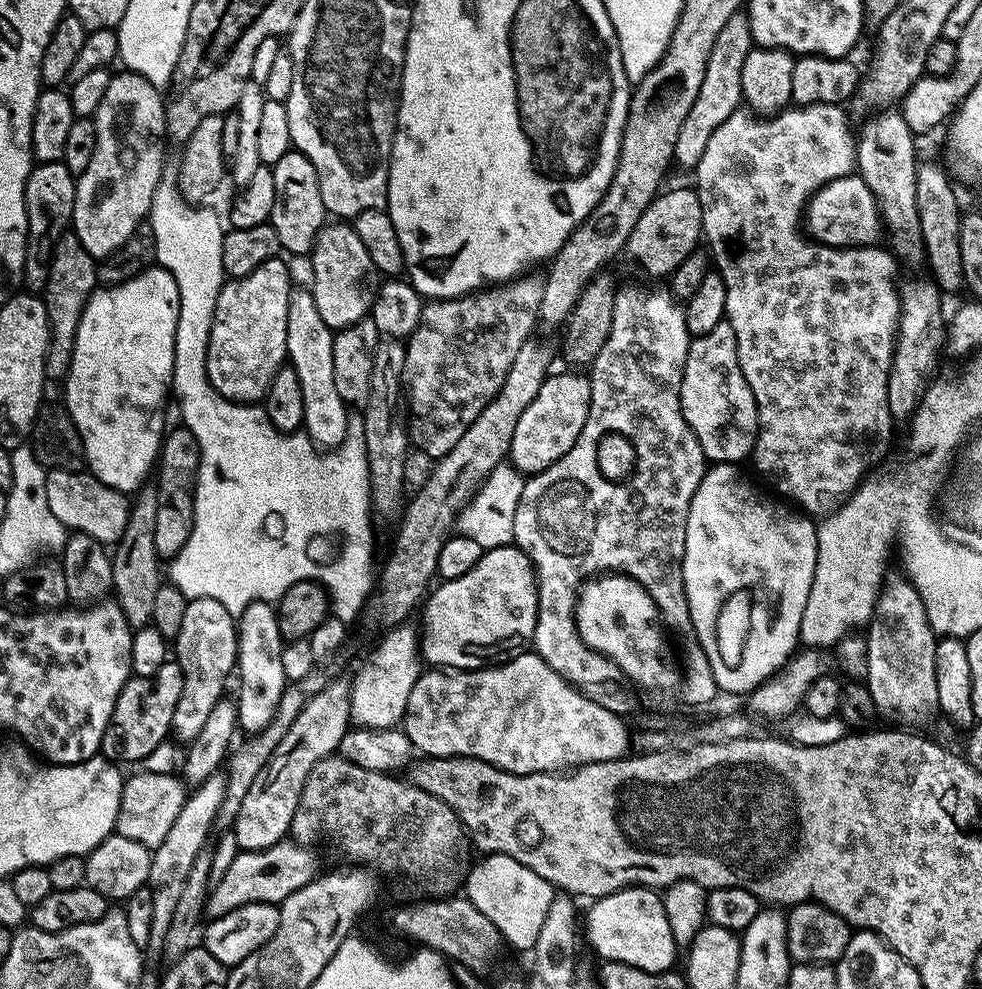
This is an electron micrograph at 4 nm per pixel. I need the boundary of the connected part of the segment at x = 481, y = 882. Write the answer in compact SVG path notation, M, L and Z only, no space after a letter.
M489 853L485 855L464 880L464 896L480 914L490 919L500 932L501 939L524 952L531 948L538 940L542 923L545 922L550 902L556 895L552 884L539 878L538 874L529 867L510 858L509 855Z

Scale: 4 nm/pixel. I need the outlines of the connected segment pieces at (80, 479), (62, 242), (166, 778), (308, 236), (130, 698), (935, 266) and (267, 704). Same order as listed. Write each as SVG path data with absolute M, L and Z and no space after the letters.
M57 468L51 469L45 475L44 489L50 514L54 514L54 518L58 518L64 528L90 534L90 538L105 546L115 546L122 538L130 511L130 500L125 493L106 486L87 470L67 472Z
M75 234L60 237L50 262L50 274L42 293L46 314L50 318L50 342L46 354L44 375L49 381L62 382L68 376L70 362L74 358L74 338L78 334L78 322L86 302L98 287L98 261L86 254L86 246L78 242Z
M137 770L132 777L129 775L125 779L118 806L115 835L142 842L142 846L150 850L162 846L170 826L174 826L174 818L178 818L178 810L182 810L185 799L186 785L179 775Z
M295 150L282 154L271 169L274 174L274 210L270 223L274 234L278 234L278 242L285 253L307 257L316 235L326 223L322 190L318 190L318 174L310 158Z
M175 662L164 664L162 670L158 670L158 674L153 676L133 675L129 678L126 686L122 686L122 694L118 694L114 714L100 743L100 752L104 759L113 762L143 762L146 754L154 750L154 746L169 739L174 710L178 706L178 698L182 698L183 685L182 670Z
M928 160L916 165L916 209L920 223L920 238L924 241L926 265L932 271L931 279L941 293L956 292L965 287L962 274L962 250L958 250L958 234L962 207L956 201L952 180L944 173L944 168Z
M259 600L248 606L236 620L236 641L238 642L238 650L236 651L234 672L237 677L240 675L240 696L235 697L238 710L236 722L241 733L255 734L266 726L270 726L270 722L278 710L278 702L282 702L282 694L290 683L282 670L282 650L286 641L280 632L280 618L277 609L266 600Z

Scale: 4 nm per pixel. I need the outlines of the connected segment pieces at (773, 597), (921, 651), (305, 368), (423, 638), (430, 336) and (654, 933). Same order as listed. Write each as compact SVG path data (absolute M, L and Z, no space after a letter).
M712 464L705 471L702 482L698 482L698 490L694 490L694 498L690 502L690 514L686 518L686 554L682 562L682 578L686 586L686 602L690 606L690 618L694 622L698 642L702 646L702 650L706 650L710 670L714 670L714 682L717 689L721 693L742 692L742 694L749 694L759 688L761 684L771 680L797 651L802 614L806 610L811 582L814 580L815 562L818 557L818 538L816 537L817 525L807 515L793 510L787 503L781 502L771 495L763 496L754 485L747 484L740 477L740 470L735 464Z
M889 579L887 583L881 587L880 597L876 600L876 611L870 617L870 623L866 628L866 639L868 644L868 675L866 677L866 685L873 699L877 713L880 716L893 716L896 720L901 720L901 725L916 726L912 724L924 724L931 718L932 712L938 709L938 678L936 677L936 641L938 639L936 632L930 626L930 622L926 618L926 610L924 609L924 599L918 594L918 590L907 579L901 580Z
M293 287L290 310L286 310L286 360L294 374L298 374L298 386L302 386L303 431L320 450L339 448L348 433L350 409L338 398L338 389L334 387L333 335L334 330L318 314L311 287Z
M515 543L487 549L482 559L474 566L474 570L466 570L466 574L462 574L462 578L443 581L439 586L431 589L430 595L422 604L422 613L424 612L424 629L421 627L418 635L420 638L420 655L425 665L435 666L440 670L471 670L473 668L483 668L489 662L496 662L501 658L511 657L513 654L519 653L521 650L527 649L529 645L531 645L534 626L538 618L536 570L533 568L530 558L526 558L524 551L522 551L521 548L517 548Z
M524 274L504 285L497 285L495 288L483 289L470 295L460 296L458 299L429 301L425 305L423 313L420 315L420 324L416 328L416 331L409 336L405 347L407 358L406 366L404 367L404 384L407 395L408 392L410 394L410 410L412 412L410 426L408 425L409 441L415 449L417 447L420 451L432 457L432 460L437 460L448 455L450 450L460 441L460 438L464 436L464 432L468 430L470 424L480 416L482 410L495 398L497 392L502 388L502 384L504 384L504 380L506 380L508 371L510 371L518 352L520 352L520 348L531 339L533 335L531 333L539 325L542 295L545 294L545 282L543 275L532 275L536 274Z
M623 888L620 892L611 892L591 901L592 909L588 917L583 917L582 932L588 935L588 944L604 962L629 964L643 972L666 972L673 967L678 945L674 934L670 934L670 922L666 922L666 910L659 891L650 888Z

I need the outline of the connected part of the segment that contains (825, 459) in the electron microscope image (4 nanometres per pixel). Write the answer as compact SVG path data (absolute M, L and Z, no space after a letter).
M805 104L789 106L771 118L757 118L751 111L737 110L734 114L730 114L730 118L722 126L718 126L718 130L710 137L710 142L706 142L706 150L694 169L696 176L694 187L702 202L704 227L702 236L706 244L708 240L707 251L710 253L715 271L719 272L722 282L726 282L724 311L726 323L734 326L734 338L738 338L738 362L742 366L742 374L746 374L746 382L750 382L750 390L754 390L754 402L758 406L760 429L756 448L750 457L751 463L756 463L757 470L772 483L771 491L777 497L791 502L812 518L824 518L835 512L863 483L869 473L881 467L879 464L883 462L884 455L892 444L892 427L894 427L888 405L888 383L892 359L896 353L896 329L900 327L902 292L901 289L896 289L897 259L889 251L883 252L880 246L828 248L811 238L806 238L802 231L802 221L805 219L808 202L812 196L824 184L843 176L853 175L856 168L857 137L854 135L854 130L852 134L844 110L838 104Z

